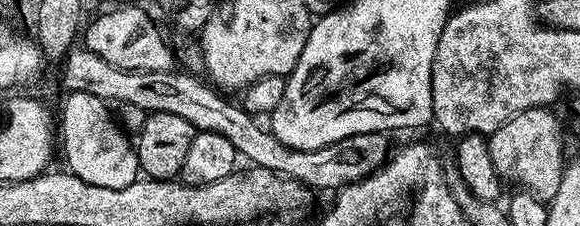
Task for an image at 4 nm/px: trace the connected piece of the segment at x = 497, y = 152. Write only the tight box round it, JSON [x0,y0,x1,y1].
[489,107,562,201]

